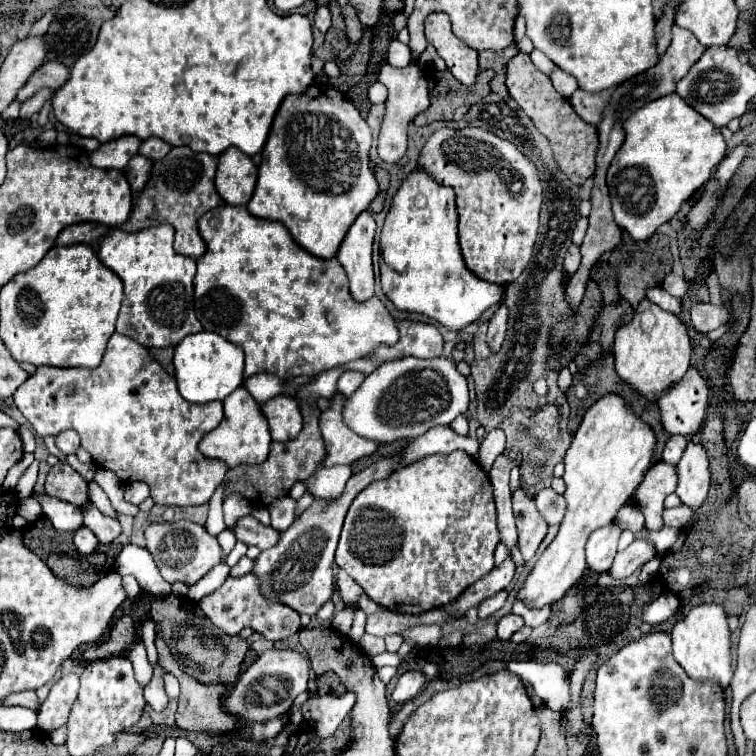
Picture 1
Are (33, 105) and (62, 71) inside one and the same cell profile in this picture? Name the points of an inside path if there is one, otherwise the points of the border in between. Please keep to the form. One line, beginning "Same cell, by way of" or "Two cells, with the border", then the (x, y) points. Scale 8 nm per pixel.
Two cells, with the border (22, 104), (25, 101), (27, 101), (27, 99), (30, 99), (32, 96), (35, 96), (35, 93), (38, 93), (41, 89), (49, 88), (52, 92)

